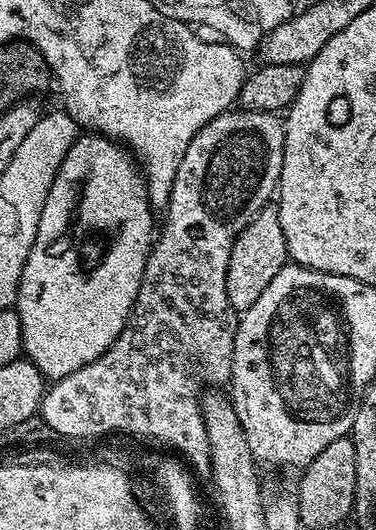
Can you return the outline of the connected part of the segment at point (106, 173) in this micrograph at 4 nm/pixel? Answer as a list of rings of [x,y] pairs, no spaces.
[[[79,135],[77,142],[72,146],[72,150],[68,150],[68,154],[52,182],[52,190],[48,190],[48,198],[44,202],[44,210],[40,214],[38,233],[32,242],[28,262],[24,262],[24,270],[20,274],[20,282],[18,283],[16,311],[22,327],[22,352],[25,359],[31,360],[42,371],[42,375],[47,381],[59,380],[72,374],[72,370],[80,370],[80,366],[88,366],[88,362],[100,358],[100,354],[104,354],[104,350],[108,350],[108,346],[112,346],[112,342],[116,342],[116,338],[124,330],[132,306],[136,302],[136,294],[140,290],[146,258],[150,254],[152,237],[156,232],[156,220],[154,224],[153,215],[155,216],[155,213],[150,206],[150,197],[146,194],[145,179],[129,151],[123,150],[108,136]]]

